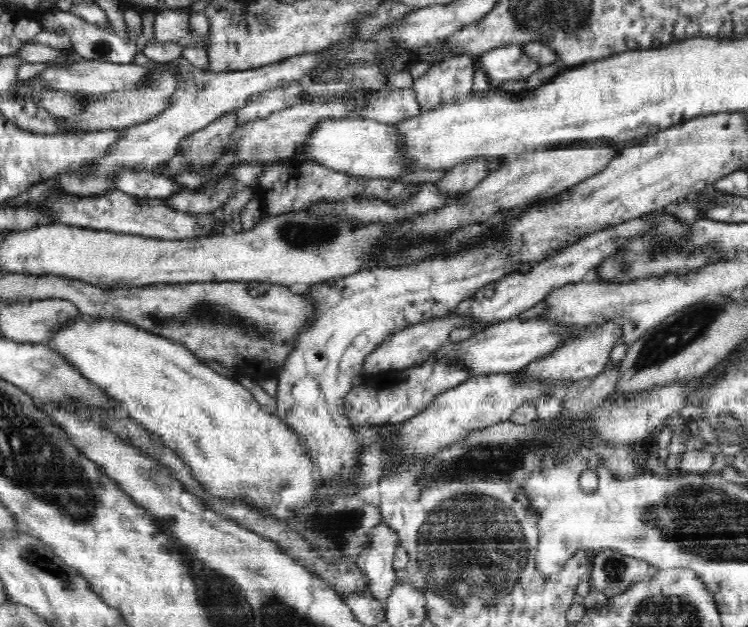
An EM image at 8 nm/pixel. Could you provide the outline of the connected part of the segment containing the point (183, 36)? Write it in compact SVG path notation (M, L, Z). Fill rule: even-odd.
M183 8L165 9L164 11L154 14L154 36L152 40L174 41L188 48L191 46L208 46L208 36L198 36L190 31L190 15L191 12Z

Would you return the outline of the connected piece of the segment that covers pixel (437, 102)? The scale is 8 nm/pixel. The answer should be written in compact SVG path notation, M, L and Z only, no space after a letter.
M457 55L432 64L424 76L414 81L412 88L422 110L462 103L471 97L476 63L473 56Z

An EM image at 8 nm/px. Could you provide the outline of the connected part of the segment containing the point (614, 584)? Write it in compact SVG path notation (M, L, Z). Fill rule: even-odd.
M603 551L590 557L590 583L612 598L628 590L632 584L650 578L653 569L648 562L625 556L617 551Z

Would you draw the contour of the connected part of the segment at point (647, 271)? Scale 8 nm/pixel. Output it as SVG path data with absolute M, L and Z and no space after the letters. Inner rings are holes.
M661 211L645 218L649 219L648 230L621 241L616 253L609 254L596 268L585 273L584 282L597 279L600 283L636 283L644 279L666 278L667 275L686 278L687 275L698 274L708 266L724 263L724 260L728 260L728 256L732 255L714 242L709 242L708 245L692 244L694 225L681 221L674 213Z

